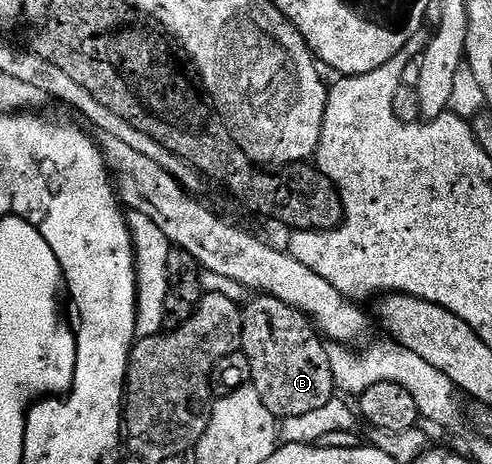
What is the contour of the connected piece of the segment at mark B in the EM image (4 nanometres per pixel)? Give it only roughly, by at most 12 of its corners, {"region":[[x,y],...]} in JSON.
{"region":[[276,297],[241,312],[240,348],[266,411],[326,407],[325,338]]}

